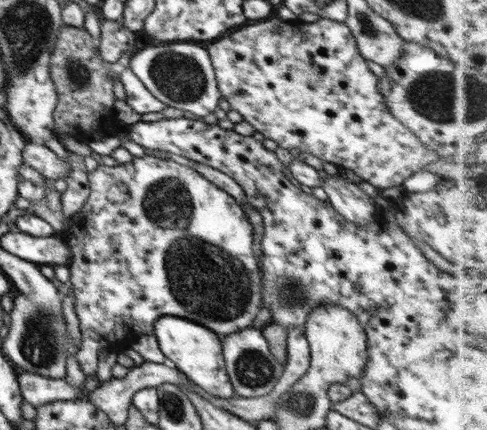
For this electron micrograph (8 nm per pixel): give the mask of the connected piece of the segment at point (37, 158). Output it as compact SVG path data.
M27 141L22 158L24 164L35 168L43 177L53 182L66 179L70 172L68 162L64 162L53 150L39 143Z

